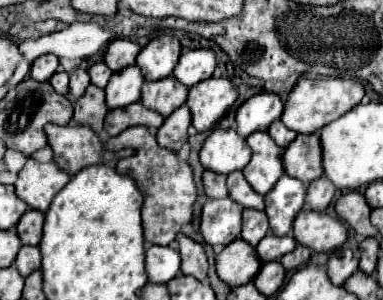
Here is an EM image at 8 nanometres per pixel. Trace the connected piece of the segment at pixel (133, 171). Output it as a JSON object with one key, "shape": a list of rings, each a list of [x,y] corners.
{"shape":[[[131,127],[125,133],[111,137],[107,143],[109,151],[119,151],[123,147],[135,147],[135,155],[121,159],[117,165],[119,173],[125,173],[137,181],[145,191],[143,203],[143,231],[149,245],[171,245],[181,233],[183,225],[193,221],[193,205],[197,201],[197,185],[193,181],[193,169],[187,161],[181,161],[179,155],[171,149],[165,149],[157,143],[155,135],[147,127]]]}

